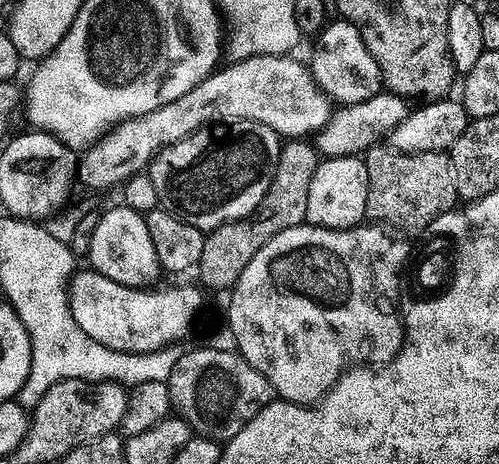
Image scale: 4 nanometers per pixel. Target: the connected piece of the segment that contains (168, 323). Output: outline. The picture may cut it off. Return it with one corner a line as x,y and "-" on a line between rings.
91,268
77,269
70,283
72,315
78,328
82,328
86,336
98,340
98,344
106,344
106,348
114,348
118,352
131,354
154,353
164,347
175,347
179,343
179,338
187,336
188,329
191,328
192,321
195,320
196,313
204,302
205,291
199,285
196,286
168,286
165,290
137,288
118,284

